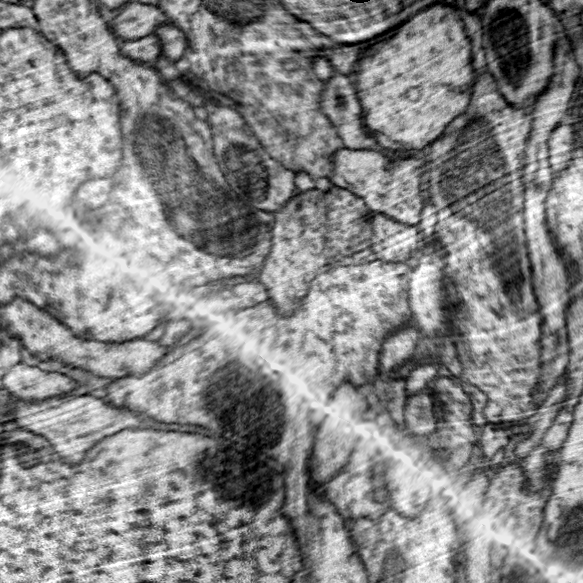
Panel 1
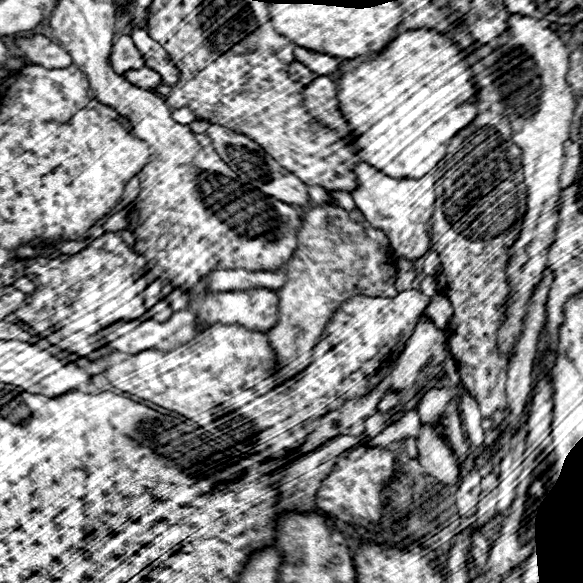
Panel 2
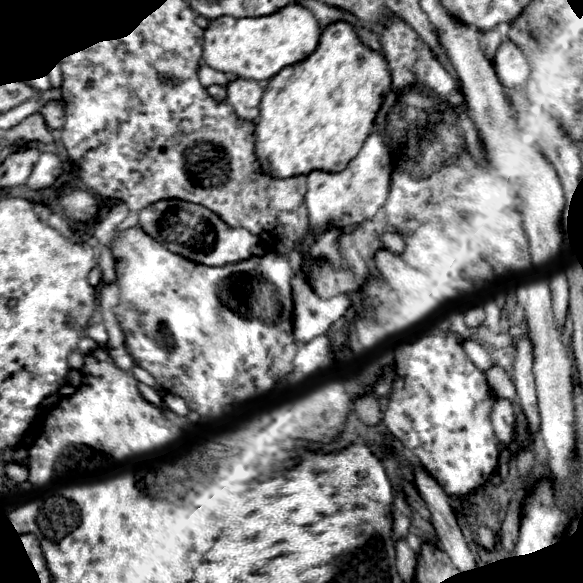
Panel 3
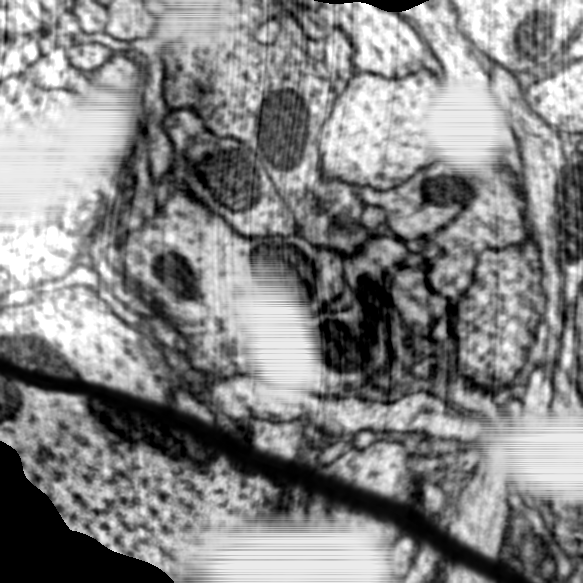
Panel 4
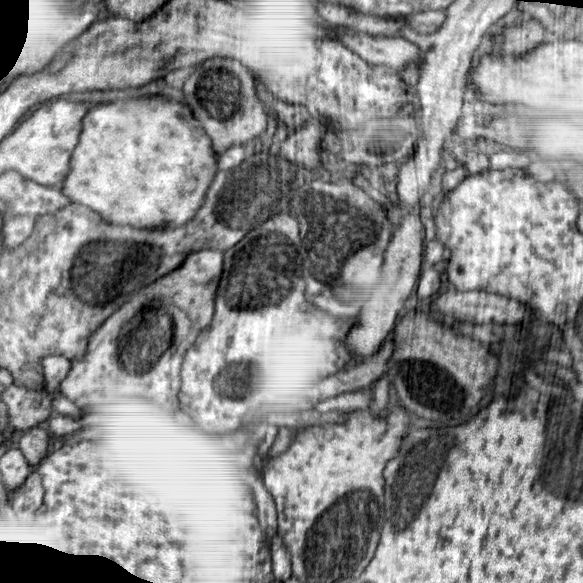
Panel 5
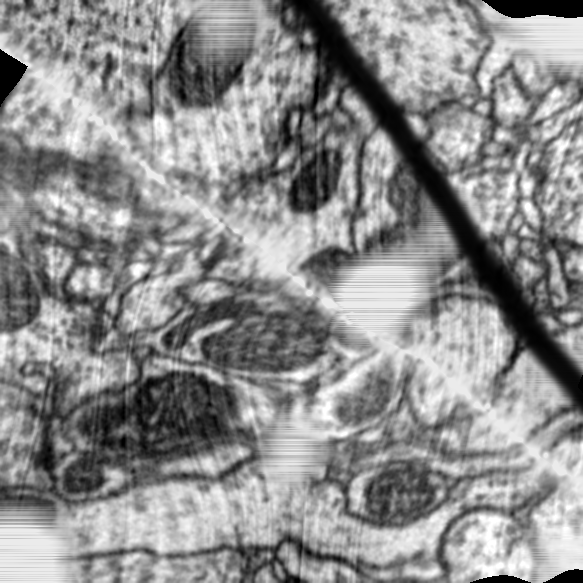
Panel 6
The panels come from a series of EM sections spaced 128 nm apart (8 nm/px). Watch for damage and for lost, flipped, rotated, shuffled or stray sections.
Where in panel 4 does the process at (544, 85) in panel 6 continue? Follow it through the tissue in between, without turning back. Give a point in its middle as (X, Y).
(91, 57)

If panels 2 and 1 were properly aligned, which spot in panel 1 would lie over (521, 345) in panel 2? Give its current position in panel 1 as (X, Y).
(537, 374)

